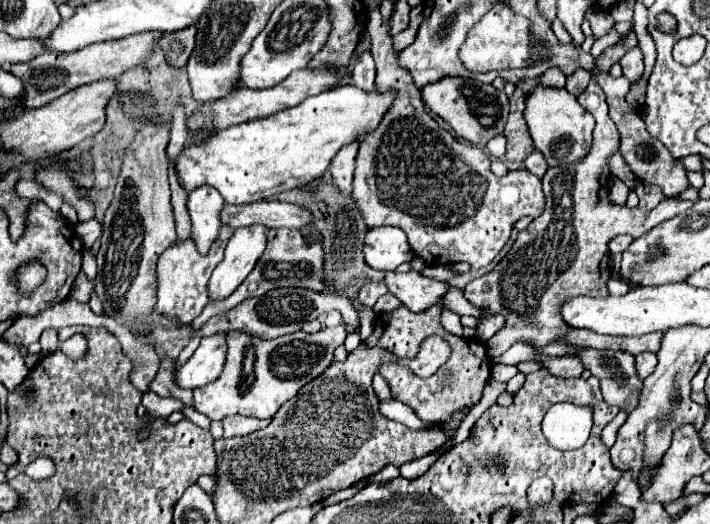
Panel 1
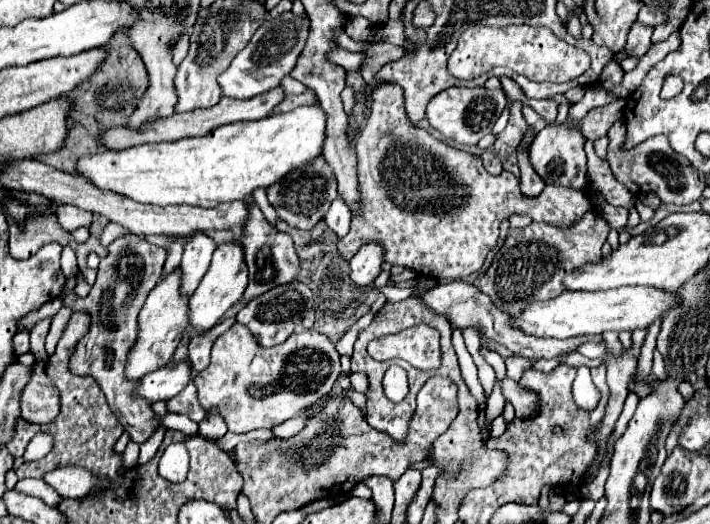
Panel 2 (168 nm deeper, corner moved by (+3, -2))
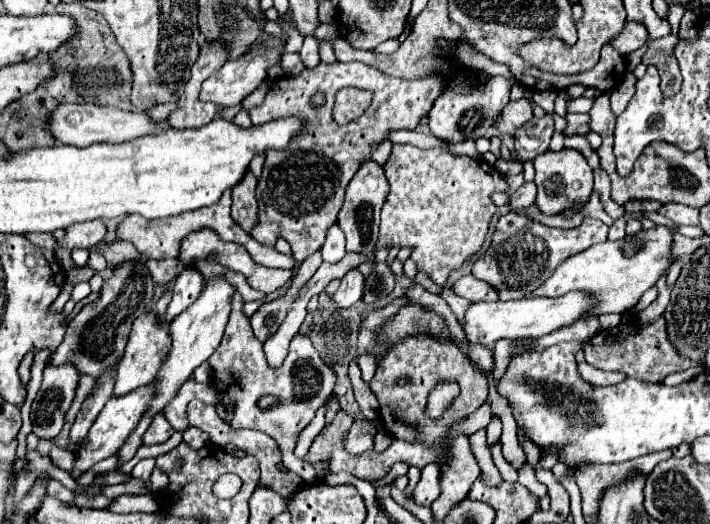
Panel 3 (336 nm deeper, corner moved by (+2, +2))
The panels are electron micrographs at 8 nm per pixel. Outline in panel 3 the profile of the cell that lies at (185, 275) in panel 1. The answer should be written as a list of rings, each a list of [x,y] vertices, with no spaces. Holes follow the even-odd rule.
[[[149,311],[149,313],[143,313],[137,319],[137,323],[133,323],[133,329],[131,329],[131,335],[129,335],[129,341],[125,347],[125,357],[117,371],[117,381],[115,381],[117,397],[127,395],[127,393],[151,383],[153,373],[157,373],[157,365],[161,365],[161,355],[165,355],[169,351],[169,337],[167,337],[169,333],[167,333],[167,329],[157,325],[155,317],[157,317],[157,313]]]

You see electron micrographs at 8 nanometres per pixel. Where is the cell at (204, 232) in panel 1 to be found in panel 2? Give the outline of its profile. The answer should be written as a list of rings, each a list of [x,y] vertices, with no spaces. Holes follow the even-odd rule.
[[[196,231],[190,235],[188,243],[184,245],[184,255],[182,255],[182,293],[192,295],[198,283],[202,281],[204,273],[208,271],[212,253],[216,249],[216,243],[212,237],[208,237],[204,231]]]

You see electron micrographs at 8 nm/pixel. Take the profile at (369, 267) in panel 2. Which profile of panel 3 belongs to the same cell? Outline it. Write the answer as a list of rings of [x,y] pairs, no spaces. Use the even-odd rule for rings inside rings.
[[[351,269],[343,279],[341,279],[341,287],[331,295],[331,301],[335,303],[337,309],[347,309],[353,303],[357,303],[361,299],[361,289],[363,289],[365,277],[357,271]]]

